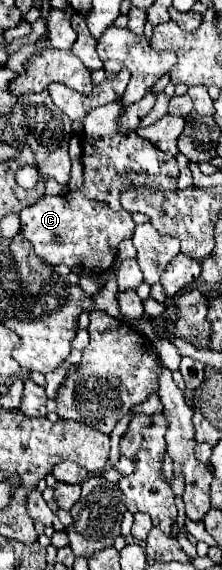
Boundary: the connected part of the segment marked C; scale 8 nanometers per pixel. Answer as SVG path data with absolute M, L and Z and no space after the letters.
M116 101L108 105L100 105L88 113L84 119L84 141L82 143L82 163L84 163L84 185L78 191L64 191L58 197L42 197L36 205L20 211L22 221L22 233L24 237L34 245L36 255L52 265L68 265L68 267L86 267L90 273L100 273L112 269L118 257L118 243L126 237L132 237L134 233L134 221L128 211L120 205L120 191L124 191L126 185L136 187L150 187L150 189L166 189L176 191L178 189L178 165L172 163L172 155L156 149L150 141L144 141L136 133L120 135L116 131L118 127L118 115L124 107L120 107Z

